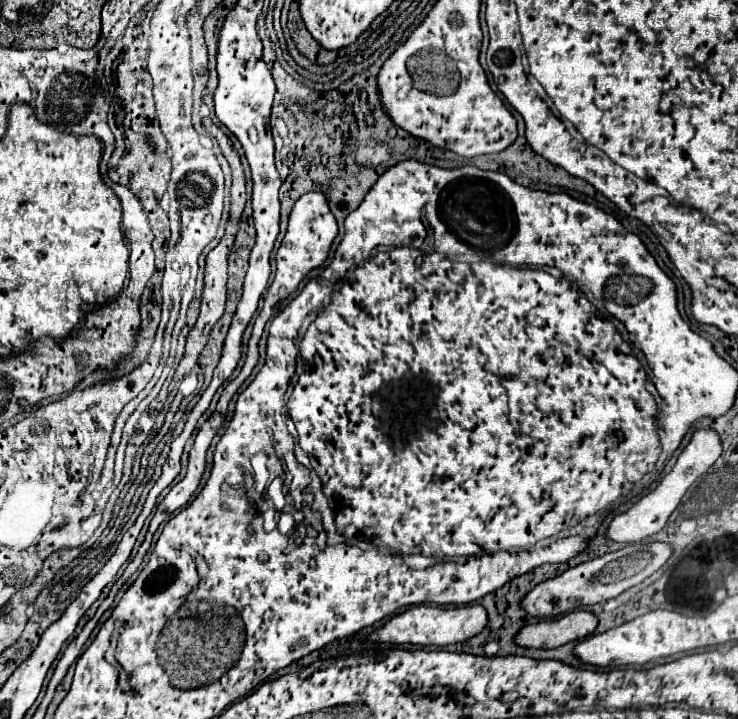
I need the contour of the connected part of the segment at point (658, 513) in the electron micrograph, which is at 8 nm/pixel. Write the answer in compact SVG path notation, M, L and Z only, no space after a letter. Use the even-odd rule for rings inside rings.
M705 428L697 430L697 432L693 434L689 446L681 452L681 456L679 456L675 468L661 480L661 484L659 484L653 492L649 492L645 498L641 498L635 506L631 506L625 514L613 518L613 522L611 522L611 526L609 526L609 532L607 532L607 538L615 540L615 542L625 542L625 544L629 542L629 544L631 544L631 542L641 542L641 540L645 540L645 538L657 534L657 532L665 526L667 518L669 518L671 512L677 508L677 504L681 502L681 498L685 496L687 488L689 488L701 474L705 474L705 472L711 468L711 464L719 458L719 454L721 454L721 440L719 440L717 432L711 430L711 428L707 428L707 430L705 430Z

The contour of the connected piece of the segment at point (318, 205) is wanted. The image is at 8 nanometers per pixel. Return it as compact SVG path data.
M311 192L311 194L303 194L293 210L291 210L291 216L289 216L289 228L287 228L287 234L283 238L283 244L277 252L277 270L275 270L275 278L273 278L273 284L267 288L267 296L265 296L265 304L258 314L253 324L253 331L251 338L248 342L247 357L239 375L229 382L229 386L223 390L221 397L218 401L219 410L225 412L225 406L228 406L231 396L237 392L237 388L243 384L243 380L247 380L247 376L250 376L253 369L258 364L259 360L259 340L262 337L265 324L274 315L275 306L279 300L287 298L289 294L293 294L299 286L299 282L313 270L313 268L319 268L325 260L327 260L327 254L329 254L329 248L333 244L337 236L337 220L335 216L331 216L331 210L327 208L327 202L325 202L325 196L319 196L319 192Z

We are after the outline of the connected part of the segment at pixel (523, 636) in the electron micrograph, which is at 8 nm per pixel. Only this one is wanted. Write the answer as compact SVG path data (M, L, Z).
M575 610L563 614L557 620L541 620L535 624L527 624L515 640L519 646L525 648L557 648L567 642L591 636L597 624L599 620L593 612Z

